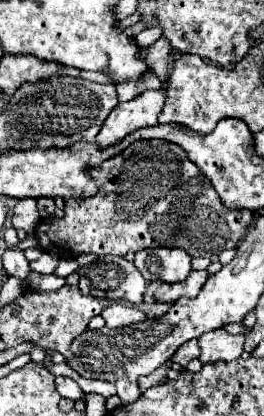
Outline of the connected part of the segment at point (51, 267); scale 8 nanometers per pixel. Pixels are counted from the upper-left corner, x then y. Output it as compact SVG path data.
M43 254L39 260L35 262L29 262L31 264L31 270L33 272L39 272L39 274L53 274L57 264L59 264L59 258L53 258L51 254Z

